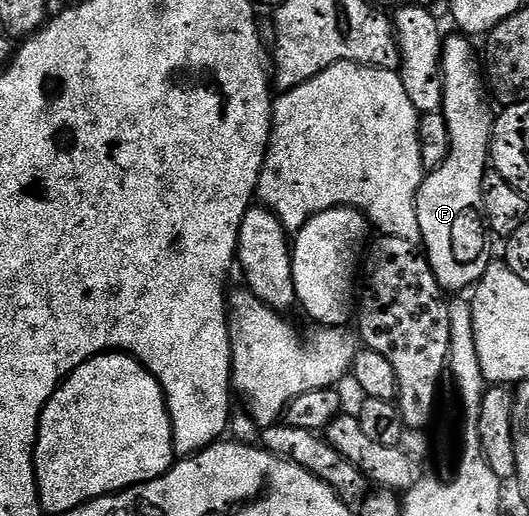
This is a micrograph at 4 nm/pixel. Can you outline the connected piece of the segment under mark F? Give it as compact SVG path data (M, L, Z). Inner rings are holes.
M446 35L441 46L441 76L445 79L445 97L441 106L451 134L451 150L443 166L428 173L417 191L423 252L439 286L449 294L464 293L461 291L479 283L489 268L489 256L485 253L487 225L481 211L481 183L491 164L489 143L493 140L495 119L478 49L477 52L473 49L468 35L456 35Z

